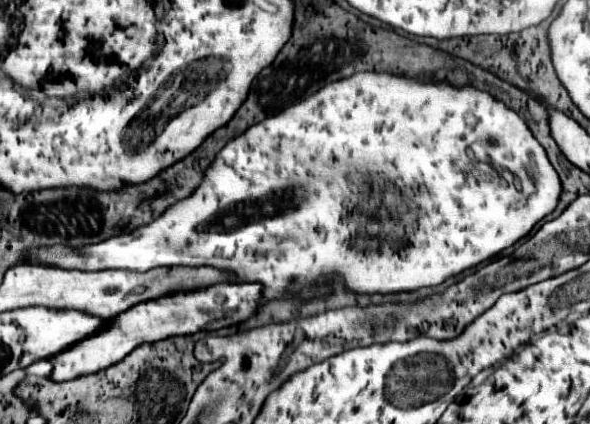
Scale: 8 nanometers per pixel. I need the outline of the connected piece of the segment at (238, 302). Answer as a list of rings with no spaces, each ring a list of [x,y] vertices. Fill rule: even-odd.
[[[216,283],[192,291],[176,291],[152,301],[142,301],[140,305],[134,305],[132,309],[126,309],[118,317],[112,317],[106,321],[104,329],[98,333],[84,337],[76,343],[72,343],[68,349],[56,353],[50,357],[52,361],[52,381],[70,381],[80,375],[98,373],[100,369],[120,361],[124,355],[128,355],[136,345],[148,343],[148,341],[160,341],[164,337],[172,335],[188,335],[196,331],[216,331],[228,325],[236,325],[250,315],[254,315],[256,307],[260,305],[260,285],[256,283]]]

